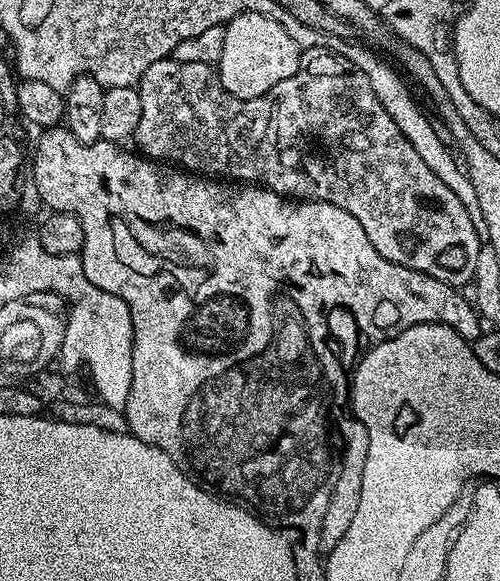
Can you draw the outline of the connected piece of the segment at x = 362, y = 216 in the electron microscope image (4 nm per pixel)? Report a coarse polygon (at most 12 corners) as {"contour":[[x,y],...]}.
{"contour":[[343,56],[245,100],[152,62],[137,151],[340,206],[469,285],[483,241]]}

